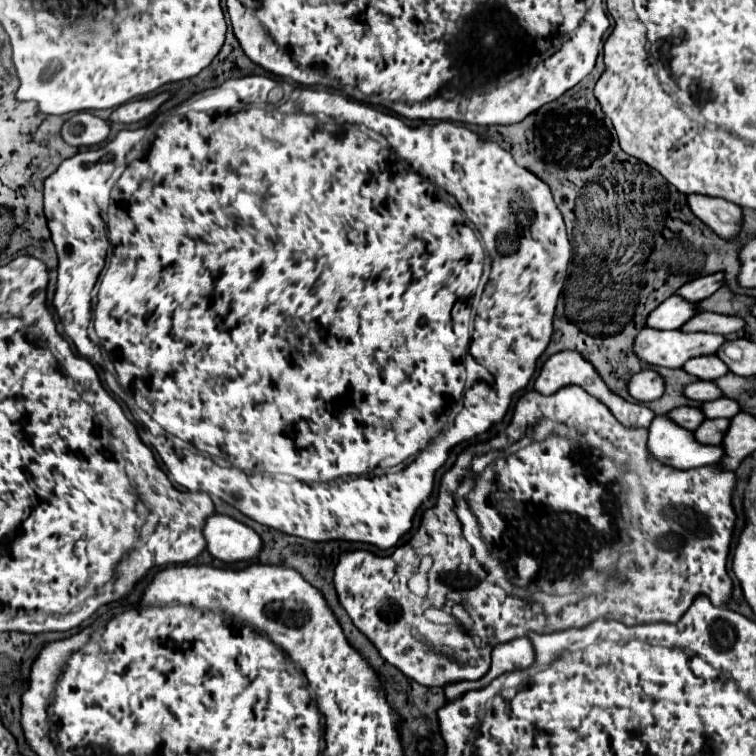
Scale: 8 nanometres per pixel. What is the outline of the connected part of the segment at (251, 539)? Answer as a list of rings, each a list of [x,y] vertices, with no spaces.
[[[211,516],[203,526],[203,534],[207,550],[221,562],[249,562],[261,554],[261,536],[231,516]]]

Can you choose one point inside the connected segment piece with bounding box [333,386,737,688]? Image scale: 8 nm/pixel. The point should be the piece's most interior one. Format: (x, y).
(689, 514)

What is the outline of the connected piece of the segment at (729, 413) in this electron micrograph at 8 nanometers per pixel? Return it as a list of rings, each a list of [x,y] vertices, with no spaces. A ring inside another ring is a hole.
[[[717,398],[713,402],[705,402],[701,406],[705,418],[733,418],[735,414],[741,412],[741,406],[737,406],[737,402],[733,402],[731,398]]]

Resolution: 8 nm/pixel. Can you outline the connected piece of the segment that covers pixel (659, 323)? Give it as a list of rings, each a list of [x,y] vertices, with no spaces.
[[[673,294],[649,314],[647,326],[657,328],[657,330],[681,328],[685,322],[689,322],[689,318],[697,316],[697,312],[701,310],[697,308],[695,302],[685,302],[683,298],[677,298],[677,294]]]

